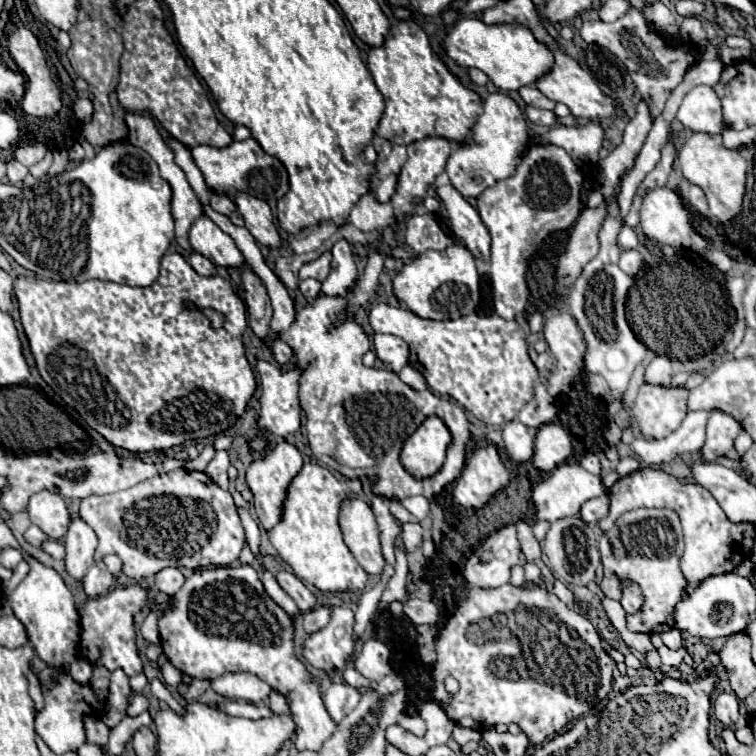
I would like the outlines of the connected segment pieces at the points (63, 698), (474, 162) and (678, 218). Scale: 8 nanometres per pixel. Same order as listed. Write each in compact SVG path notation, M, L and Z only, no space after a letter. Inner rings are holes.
M53 668L41 670L43 680L43 696L45 696L45 708L37 712L35 716L35 730L43 738L43 742L55 752L65 754L71 750L77 750L85 742L85 728L83 728L83 716L93 714L95 708L103 708L103 702L97 700L95 692L91 690L91 684L83 686L77 684L69 674L61 674L57 684L49 682L49 676L53 674Z
M489 94L487 100L483 102L483 114L469 130L465 142L455 142L451 148L451 156L447 160L447 174L451 178L451 184L465 198L479 198L483 190L515 174L527 148L527 140L529 128L519 106L505 94Z
M669 188L647 192L641 206L641 228L647 238L673 248L691 246L691 214L681 196Z

